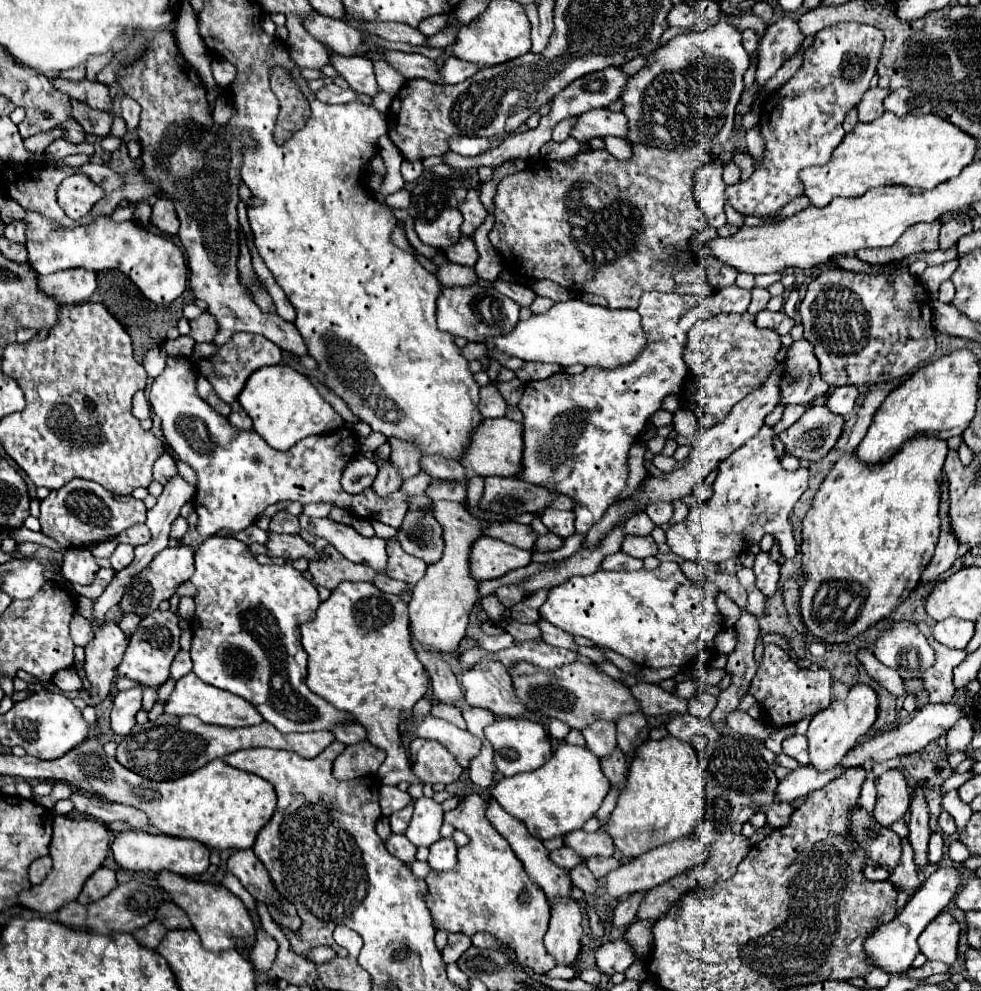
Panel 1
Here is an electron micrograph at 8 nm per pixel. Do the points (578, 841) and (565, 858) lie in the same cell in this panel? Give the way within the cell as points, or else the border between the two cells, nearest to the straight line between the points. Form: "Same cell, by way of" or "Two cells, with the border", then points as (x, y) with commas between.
Two cells, with the border (564, 846), (567, 846), (568, 848), (574, 850), (574, 852), (576, 852), (576, 854), (580, 856), (581, 861)

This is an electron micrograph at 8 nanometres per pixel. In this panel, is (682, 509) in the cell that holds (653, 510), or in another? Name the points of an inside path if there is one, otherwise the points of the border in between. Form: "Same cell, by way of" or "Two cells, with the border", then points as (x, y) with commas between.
Two cells, with the border (669, 522), (674, 513), (673, 502)

